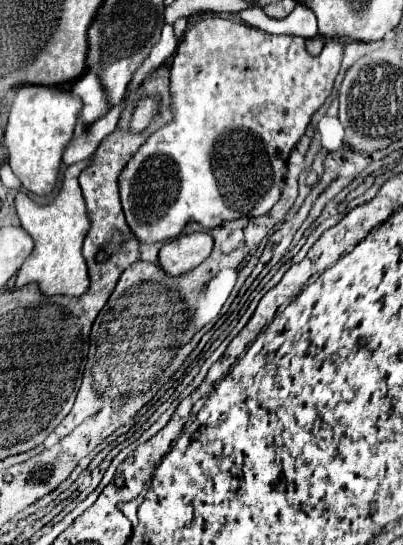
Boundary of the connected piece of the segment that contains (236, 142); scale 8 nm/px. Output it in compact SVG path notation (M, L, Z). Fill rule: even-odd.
M209 16L201 22L197 22L193 28L189 28L185 32L183 40L179 42L179 48L177 48L177 52L173 56L173 64L171 64L171 88L169 90L171 90L173 120L167 122L165 126L161 126L157 132L153 132L145 140L145 144L135 152L135 156L127 162L127 166L123 168L123 172L119 176L121 206L123 206L127 224L129 224L131 232L135 234L135 238L145 244L165 242L165 240L177 238L189 222L197 222L205 228L217 228L227 220L267 214L279 200L281 184L283 184L283 168L285 168L289 152L295 148L295 144L303 136L313 112L317 112L317 108L325 102L325 98L333 90L333 80L341 66L341 56L343 56L343 44L339 40L327 40L323 52L319 56L311 56L305 48L305 38L301 38L301 36L275 36L275 34L267 34L253 26L239 24L239 22L221 18L221 16Z

